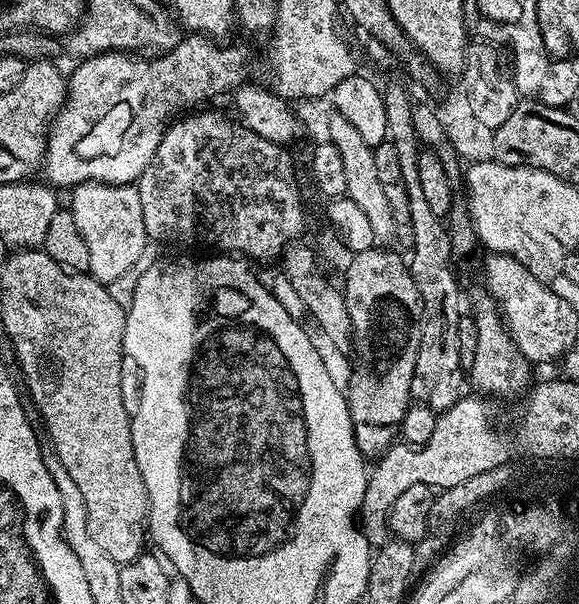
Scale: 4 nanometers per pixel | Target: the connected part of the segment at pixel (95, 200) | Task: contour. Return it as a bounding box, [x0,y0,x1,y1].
[70,181,149,286]

